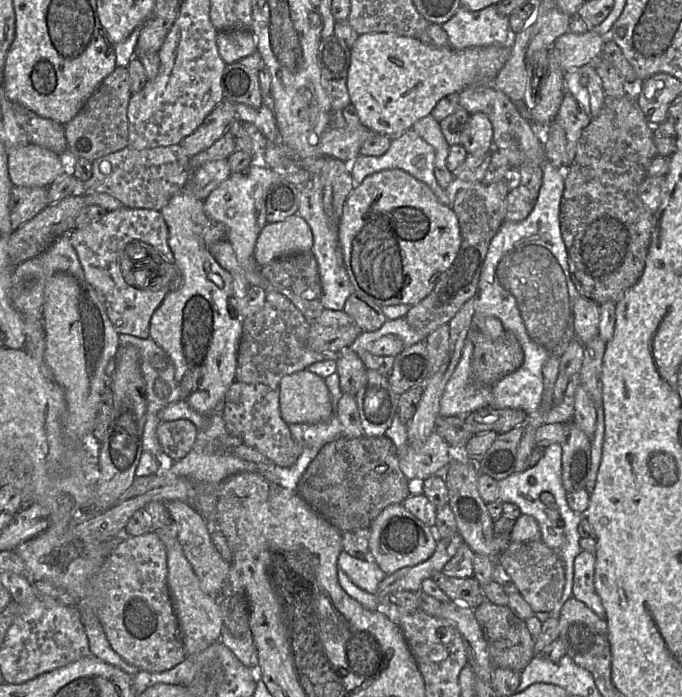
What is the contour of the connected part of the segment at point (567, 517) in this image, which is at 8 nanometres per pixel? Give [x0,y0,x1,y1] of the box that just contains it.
[498,444,583,603]

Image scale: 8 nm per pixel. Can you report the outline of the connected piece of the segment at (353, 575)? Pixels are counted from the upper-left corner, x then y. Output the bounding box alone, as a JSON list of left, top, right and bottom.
[338,551,386,595]

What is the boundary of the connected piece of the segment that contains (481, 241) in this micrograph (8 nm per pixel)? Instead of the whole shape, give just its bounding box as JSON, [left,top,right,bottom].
[405,180,510,339]

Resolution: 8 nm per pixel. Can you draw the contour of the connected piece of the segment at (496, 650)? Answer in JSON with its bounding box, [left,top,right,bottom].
[474,600,536,673]

